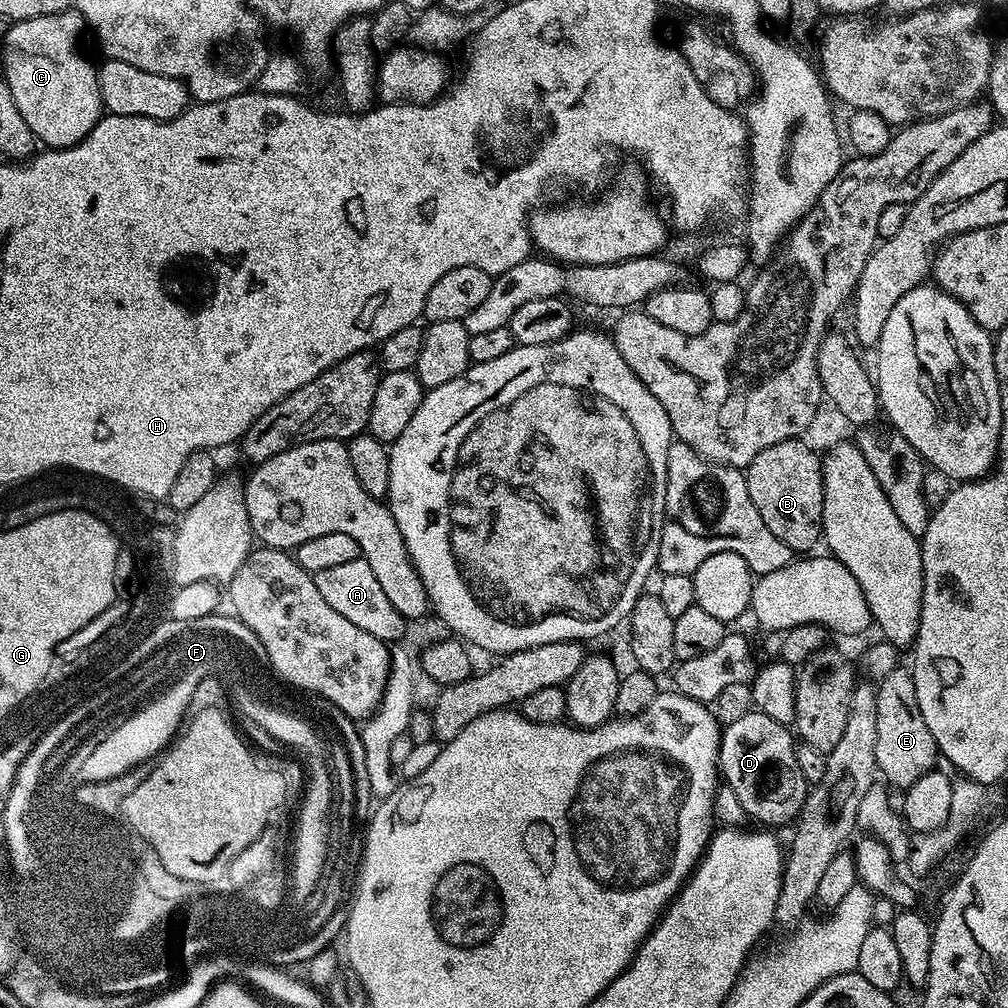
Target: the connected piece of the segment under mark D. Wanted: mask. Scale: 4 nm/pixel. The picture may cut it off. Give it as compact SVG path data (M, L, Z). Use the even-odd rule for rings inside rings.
M755 710L744 712L737 720L723 725L720 734L719 775L723 783L728 784L737 794L746 814L760 823L757 825L791 825L803 810L810 783L799 769L797 747L789 725L774 722L774 718L766 718L766 714Z

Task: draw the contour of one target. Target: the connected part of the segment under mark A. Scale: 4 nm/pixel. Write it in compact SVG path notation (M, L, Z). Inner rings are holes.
M363 558L354 562L341 562L330 570L315 573L315 577L322 598L326 598L326 602L330 602L330 606L334 606L342 618L347 618L349 622L354 622L354 626L366 630L366 634L374 634L374 638L385 642L403 638L406 627L404 616L394 610L390 598L386 598L386 593L382 591L378 578L374 578L374 570L370 570Z

